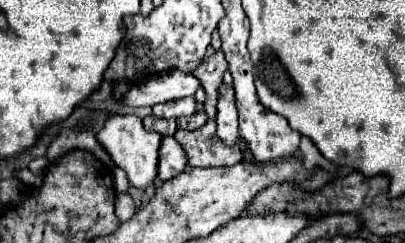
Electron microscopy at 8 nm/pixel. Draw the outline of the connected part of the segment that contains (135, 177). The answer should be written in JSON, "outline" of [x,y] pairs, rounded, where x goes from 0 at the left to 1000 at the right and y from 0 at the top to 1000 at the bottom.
{"outline":[[[279,473],[254,531],[240,547],[244,588],[264,613],[264,630],[274,638],[274,654],[284,663],[289,687],[299,687],[314,728],[319,753],[338,778],[363,778],[373,761],[383,761],[388,745],[388,663],[393,663],[393,613],[398,613],[398,556],[378,547],[378,539],[358,539],[353,506],[338,473]]]}

